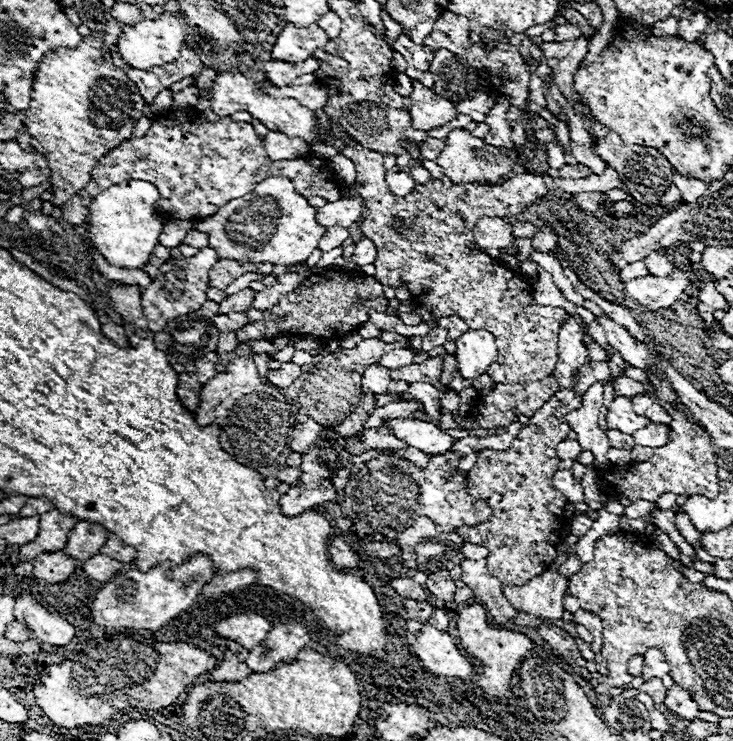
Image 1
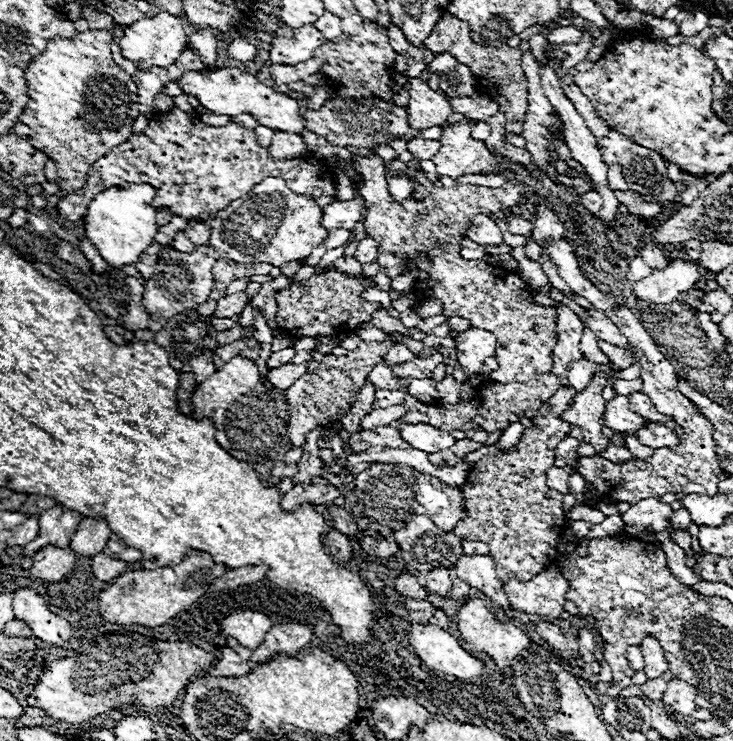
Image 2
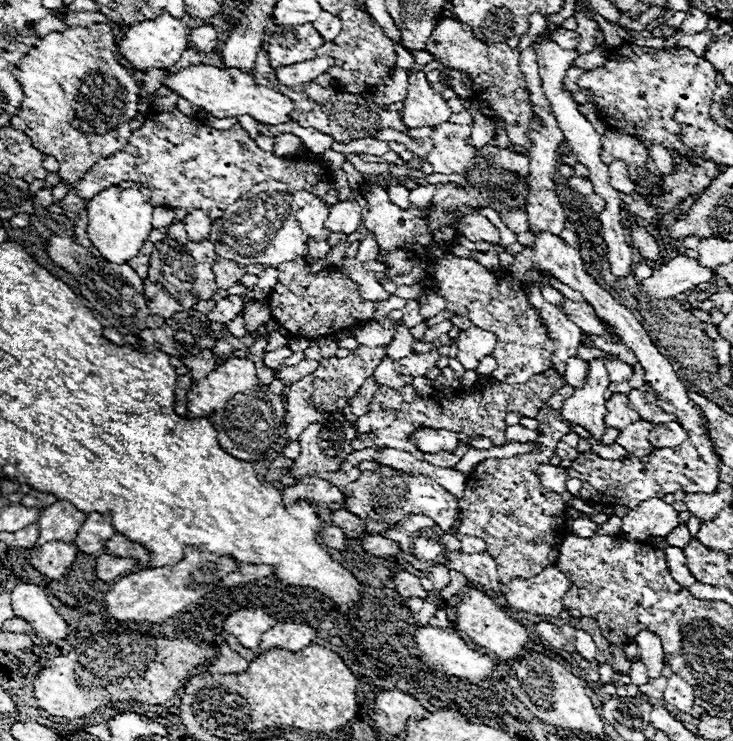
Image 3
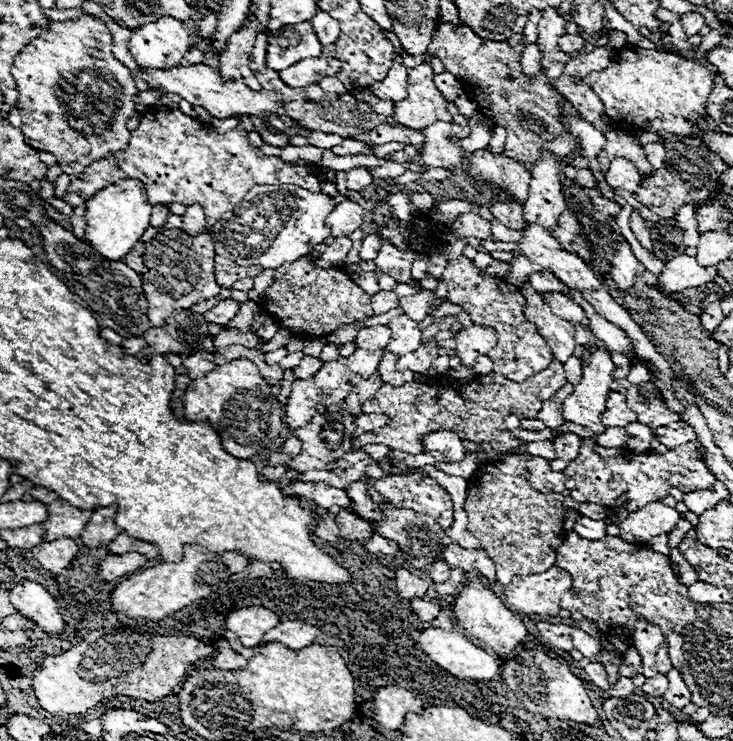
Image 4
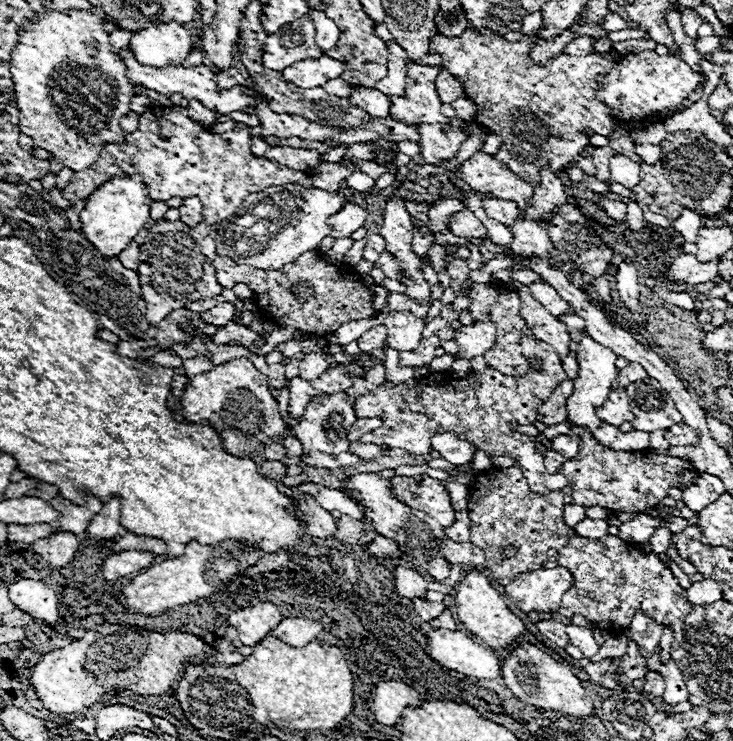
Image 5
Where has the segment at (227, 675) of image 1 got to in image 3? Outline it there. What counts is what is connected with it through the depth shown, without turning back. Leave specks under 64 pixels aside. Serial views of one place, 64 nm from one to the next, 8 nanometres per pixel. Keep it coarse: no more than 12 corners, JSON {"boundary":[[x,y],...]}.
{"boundary":[[226,642],[218,646],[218,658],[210,672],[244,672],[248,662]]}

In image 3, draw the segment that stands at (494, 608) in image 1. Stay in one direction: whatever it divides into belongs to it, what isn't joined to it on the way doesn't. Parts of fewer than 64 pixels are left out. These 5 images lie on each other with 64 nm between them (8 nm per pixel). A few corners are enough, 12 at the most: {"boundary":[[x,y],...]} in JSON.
{"boundary":[[450,552],[450,568],[470,584],[500,594],[496,562],[488,552]]}

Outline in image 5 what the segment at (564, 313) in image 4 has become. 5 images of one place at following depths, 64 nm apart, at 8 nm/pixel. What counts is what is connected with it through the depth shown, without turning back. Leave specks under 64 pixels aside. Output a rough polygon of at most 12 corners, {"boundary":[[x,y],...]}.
{"boundary":[[528,284],[534,296],[550,314],[574,312],[550,284]]}

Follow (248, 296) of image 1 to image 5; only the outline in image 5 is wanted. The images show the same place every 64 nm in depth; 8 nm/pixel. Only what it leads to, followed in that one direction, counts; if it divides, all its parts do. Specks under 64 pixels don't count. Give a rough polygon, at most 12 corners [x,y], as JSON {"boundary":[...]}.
{"boundary":[[220,302],[200,314],[206,324],[224,326],[234,318],[234,304]]}

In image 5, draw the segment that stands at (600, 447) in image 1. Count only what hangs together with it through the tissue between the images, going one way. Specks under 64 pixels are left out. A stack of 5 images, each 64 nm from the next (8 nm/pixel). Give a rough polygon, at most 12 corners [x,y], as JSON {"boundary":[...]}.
{"boundary":[[582,334],[568,420],[598,428],[616,354]]}

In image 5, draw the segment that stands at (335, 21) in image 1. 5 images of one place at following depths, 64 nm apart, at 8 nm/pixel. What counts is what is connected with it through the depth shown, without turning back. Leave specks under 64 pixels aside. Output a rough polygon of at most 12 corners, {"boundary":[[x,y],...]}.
{"boundary":[[310,10],[316,26],[316,46],[334,50],[338,26],[318,10]]}

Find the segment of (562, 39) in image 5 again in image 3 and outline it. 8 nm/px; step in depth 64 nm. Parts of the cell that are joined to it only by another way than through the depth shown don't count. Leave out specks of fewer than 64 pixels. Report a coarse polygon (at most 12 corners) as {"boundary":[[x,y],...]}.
{"boundary":[[522,50],[538,118],[530,130],[526,216],[532,232],[558,236],[564,208],[556,194],[564,140],[542,92],[536,50]]}

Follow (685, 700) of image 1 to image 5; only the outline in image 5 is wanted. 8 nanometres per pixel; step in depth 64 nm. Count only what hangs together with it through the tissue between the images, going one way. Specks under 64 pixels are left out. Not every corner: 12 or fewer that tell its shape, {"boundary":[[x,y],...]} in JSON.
{"boundary":[[660,648],[648,658],[650,670],[664,678],[664,702],[688,698],[686,680],[674,660],[666,664]]}

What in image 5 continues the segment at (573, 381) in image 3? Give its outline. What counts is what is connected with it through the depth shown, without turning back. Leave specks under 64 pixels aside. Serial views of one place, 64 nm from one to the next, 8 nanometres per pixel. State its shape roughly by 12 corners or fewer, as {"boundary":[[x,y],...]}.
{"boundary":[[574,352],[562,358],[562,368],[568,378],[578,376],[578,362]]}

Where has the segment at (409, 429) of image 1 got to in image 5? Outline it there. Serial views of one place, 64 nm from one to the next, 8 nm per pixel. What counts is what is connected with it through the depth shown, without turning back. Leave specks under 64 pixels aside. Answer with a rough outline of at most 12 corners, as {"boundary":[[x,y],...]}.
{"boundary":[[456,434],[432,438],[432,448],[454,466],[472,462],[476,446]]}

